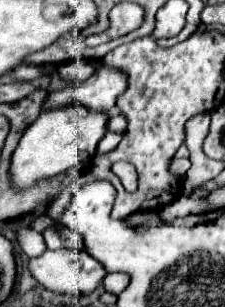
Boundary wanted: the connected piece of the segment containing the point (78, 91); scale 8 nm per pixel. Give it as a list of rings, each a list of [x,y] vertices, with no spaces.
[[[99,65],[95,73],[83,81],[81,85],[49,93],[47,103],[43,109],[61,107],[63,103],[87,103],[87,107],[115,107],[119,95],[123,95],[127,89],[127,73],[117,67]]]

